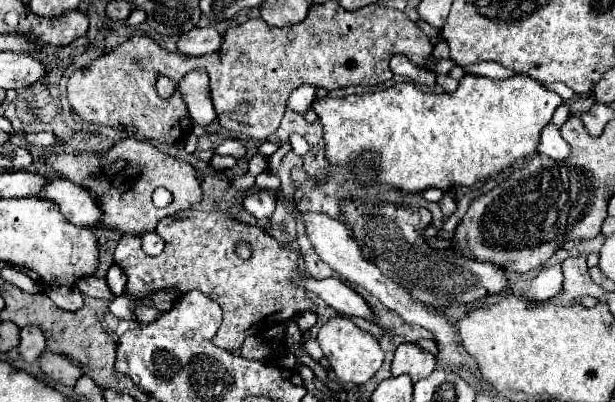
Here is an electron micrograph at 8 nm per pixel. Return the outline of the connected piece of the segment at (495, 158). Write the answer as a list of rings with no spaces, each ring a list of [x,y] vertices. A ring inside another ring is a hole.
[[[467,74],[459,88],[451,94],[427,94],[409,82],[395,84],[393,88],[367,92],[361,96],[321,98],[313,104],[323,122],[325,154],[331,164],[355,166],[359,152],[377,154],[377,170],[373,178],[377,184],[389,184],[407,192],[421,192],[427,188],[451,190],[457,186],[473,186],[485,178],[497,176],[501,170],[511,168],[515,160],[533,156],[539,144],[539,134],[553,112],[561,104],[561,96],[547,90],[529,74],[515,74],[507,80],[491,80],[485,76]]]

